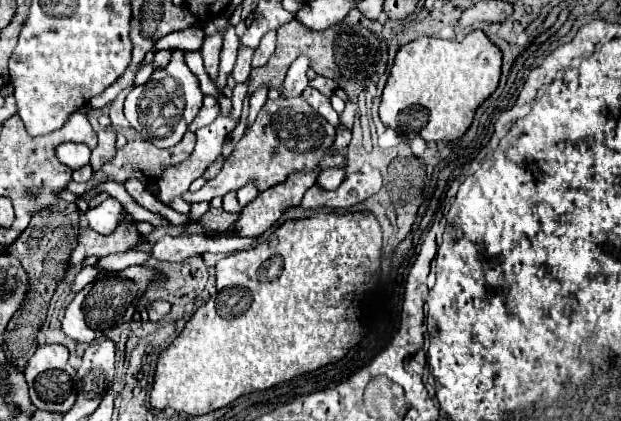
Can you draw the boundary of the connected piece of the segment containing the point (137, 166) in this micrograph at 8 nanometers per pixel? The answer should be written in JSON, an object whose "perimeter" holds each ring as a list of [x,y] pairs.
{"perimeter":[[[186,132],[186,136],[176,146],[172,146],[168,150],[160,150],[154,144],[150,144],[148,140],[132,140],[116,152],[116,156],[114,156],[114,160],[110,160],[110,164],[104,164],[98,172],[94,172],[90,182],[114,180],[118,184],[124,184],[130,178],[138,178],[142,184],[150,184],[150,182],[158,180],[166,168],[184,162],[190,156],[190,152],[194,150],[194,144],[196,144],[196,134],[192,134],[192,132]]]}

